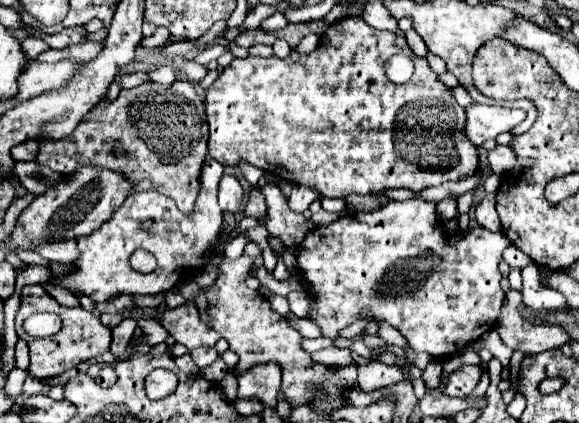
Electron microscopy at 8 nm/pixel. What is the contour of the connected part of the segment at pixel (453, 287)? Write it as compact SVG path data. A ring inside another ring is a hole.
M411 198L403 202L387 202L373 212L349 212L329 226L313 228L297 246L297 266L305 274L307 290L313 298L311 320L321 326L325 338L337 338L347 324L365 316L367 320L377 318L395 326L413 350L427 352L433 358L447 358L479 340L495 326L505 300L499 284L499 260L507 246L509 240L505 240L501 232L489 232L485 228L473 228L463 240L447 246L443 226L435 212L435 202Z

